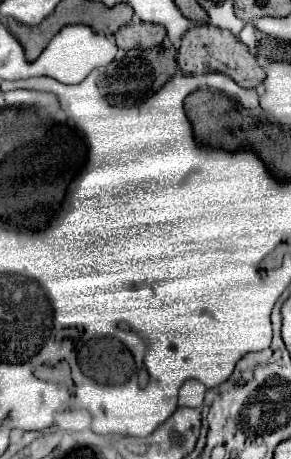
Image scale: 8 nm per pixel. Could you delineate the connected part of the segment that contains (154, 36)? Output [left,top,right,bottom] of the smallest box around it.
[116,23,166,49]

